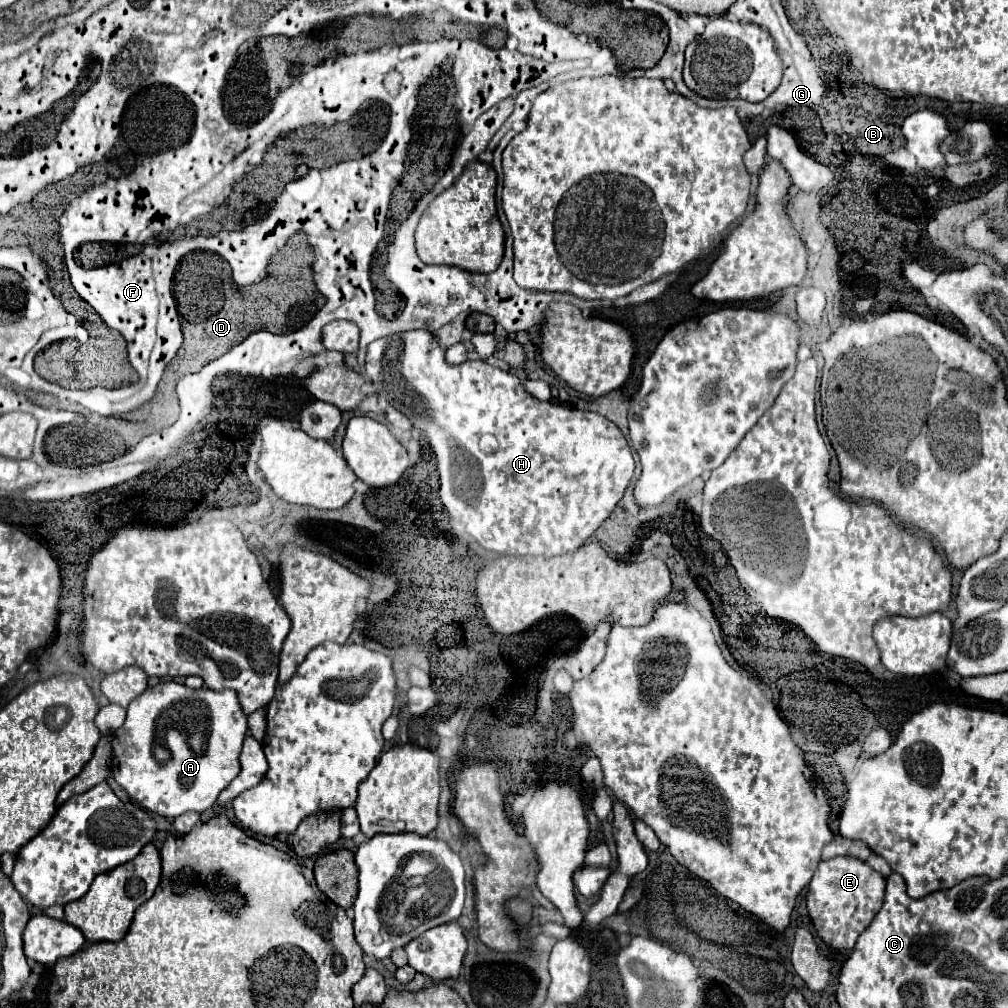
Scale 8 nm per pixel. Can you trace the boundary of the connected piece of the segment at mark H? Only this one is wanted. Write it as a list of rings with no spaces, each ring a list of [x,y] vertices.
[[[424,329],[406,331],[406,333],[382,337],[374,343],[370,343],[364,369],[366,369],[366,377],[374,385],[376,393],[388,405],[402,411],[430,443],[436,457],[440,478],[440,491],[438,493],[440,501],[444,503],[444,510],[450,517],[452,531],[462,533],[462,528],[468,529],[468,535],[472,535],[472,541],[488,551],[502,553],[502,555],[532,555],[532,557],[556,557],[556,555],[576,551],[600,527],[600,523],[614,511],[616,503],[622,499],[622,495],[624,495],[624,491],[634,475],[634,457],[632,457],[632,451],[628,447],[628,441],[612,421],[608,421],[600,413],[566,409],[566,407],[550,403],[550,401],[534,399],[524,389],[524,385],[520,383],[520,379],[514,373],[502,371],[486,361],[466,361],[462,365],[448,365],[444,359],[444,349],[438,345],[436,337],[430,331],[424,331]]]

